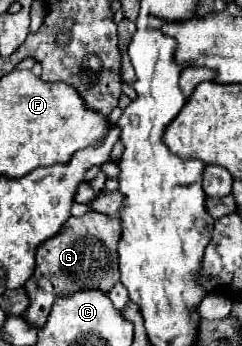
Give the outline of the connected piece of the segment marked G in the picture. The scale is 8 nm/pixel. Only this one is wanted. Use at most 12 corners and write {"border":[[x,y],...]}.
{"border":[[86,212],[40,244],[22,314],[118,282],[118,218]]}

